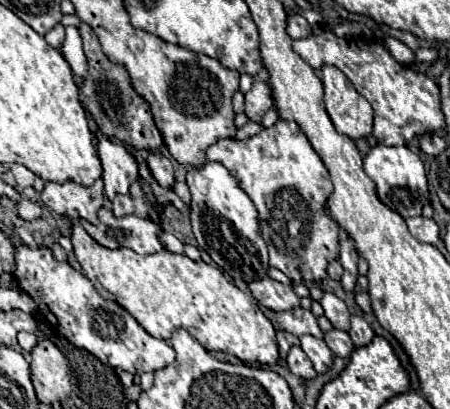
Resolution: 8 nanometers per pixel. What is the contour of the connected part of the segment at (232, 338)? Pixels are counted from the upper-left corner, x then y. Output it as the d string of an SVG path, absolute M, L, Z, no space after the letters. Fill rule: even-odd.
M79 223L71 227L71 243L83 275L93 283L97 293L127 309L153 337L167 341L173 329L183 327L207 351L223 351L243 363L261 363L267 367L279 361L273 323L263 315L253 297L227 281L217 267L203 261L195 263L187 255L171 251L153 255L139 255L125 247L113 251L99 245Z

